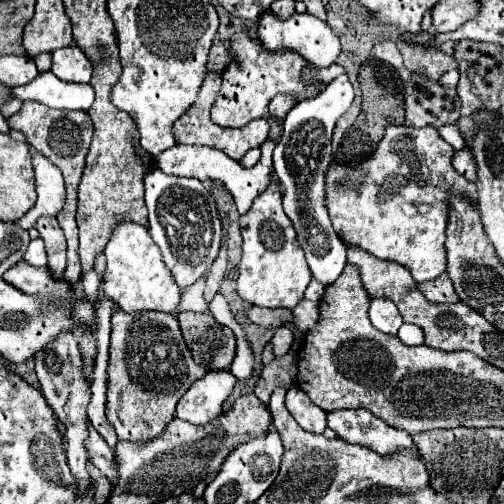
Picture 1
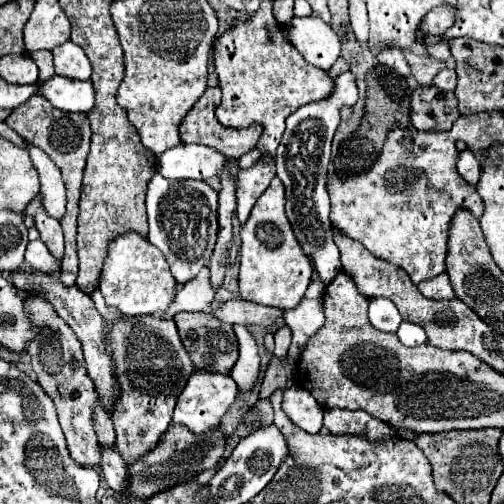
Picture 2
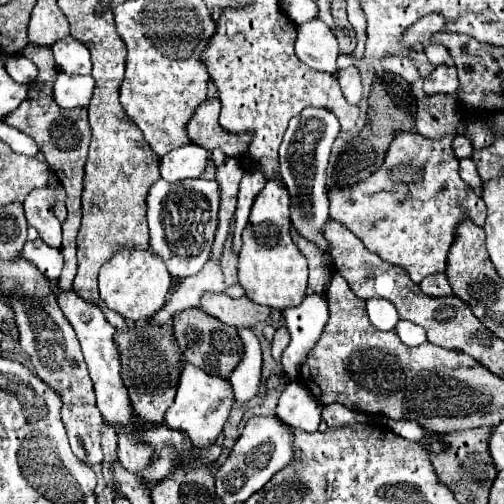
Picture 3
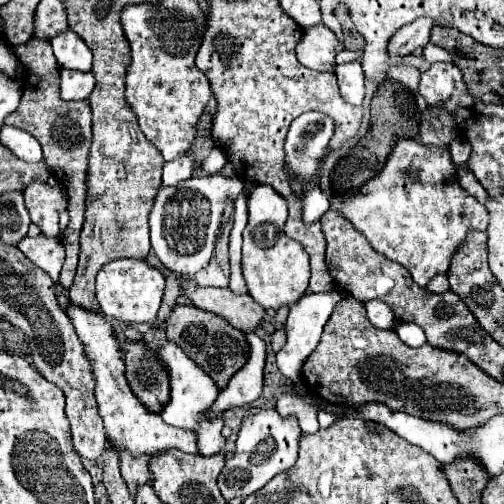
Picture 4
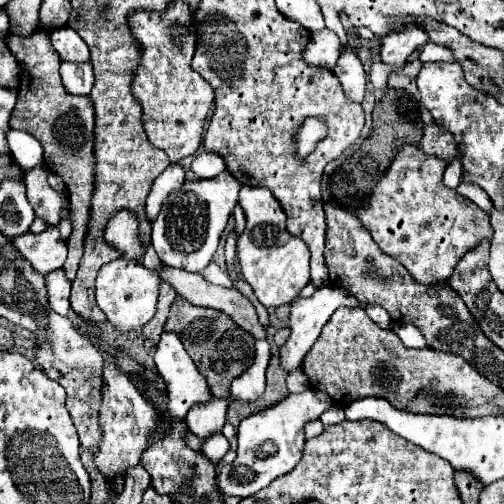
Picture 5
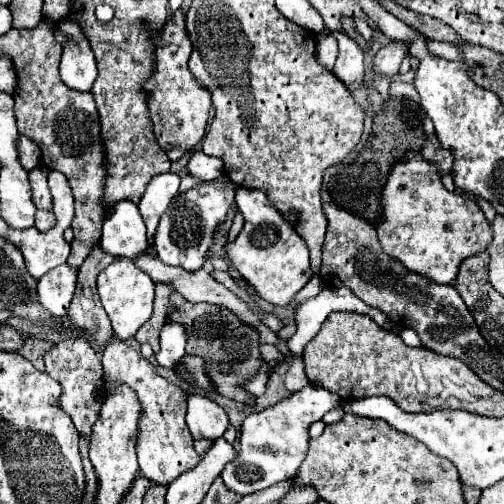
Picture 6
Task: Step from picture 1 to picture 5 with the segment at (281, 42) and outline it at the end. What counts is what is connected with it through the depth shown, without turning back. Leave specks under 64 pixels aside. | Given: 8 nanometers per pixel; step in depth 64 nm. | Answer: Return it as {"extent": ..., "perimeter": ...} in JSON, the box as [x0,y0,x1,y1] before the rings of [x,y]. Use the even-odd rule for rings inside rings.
{"extent":[302,28,340,70],"perimeter":[[[328,28],[312,32],[308,44],[302,50],[302,58],[306,60],[306,64],[328,70],[334,70],[338,56],[340,56],[340,40]]]}

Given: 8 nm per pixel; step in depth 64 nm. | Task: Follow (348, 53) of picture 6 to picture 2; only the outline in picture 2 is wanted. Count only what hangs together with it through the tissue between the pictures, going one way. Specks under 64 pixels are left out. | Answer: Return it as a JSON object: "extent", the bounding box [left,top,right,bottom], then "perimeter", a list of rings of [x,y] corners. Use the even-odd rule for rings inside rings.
{"extent":[276,72,358,282],"perimeter":[[[344,72],[334,80],[332,96],[300,106],[292,116],[286,118],[284,138],[276,150],[276,176],[286,188],[286,216],[294,228],[294,234],[304,250],[304,254],[314,264],[314,270],[322,282],[330,282],[340,270],[340,250],[334,246],[332,224],[328,220],[330,200],[326,192],[328,164],[330,164],[330,144],[338,126],[322,126],[322,116],[328,122],[340,120],[342,106],[354,106],[358,100],[358,88],[354,84],[354,74]]]}

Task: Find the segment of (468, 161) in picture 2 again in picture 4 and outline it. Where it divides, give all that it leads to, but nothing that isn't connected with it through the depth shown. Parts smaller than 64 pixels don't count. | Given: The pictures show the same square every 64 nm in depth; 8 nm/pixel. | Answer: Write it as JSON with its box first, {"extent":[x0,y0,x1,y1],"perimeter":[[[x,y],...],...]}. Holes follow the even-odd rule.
{"extent":[458,164,488,204],"perimeter":[[[462,164],[462,166],[460,166],[460,170],[458,170],[458,180],[460,180],[462,188],[466,188],[472,196],[478,198],[480,204],[486,202],[488,192],[486,192],[478,182],[476,182],[476,176],[472,176],[472,170],[468,168],[468,164]]]}

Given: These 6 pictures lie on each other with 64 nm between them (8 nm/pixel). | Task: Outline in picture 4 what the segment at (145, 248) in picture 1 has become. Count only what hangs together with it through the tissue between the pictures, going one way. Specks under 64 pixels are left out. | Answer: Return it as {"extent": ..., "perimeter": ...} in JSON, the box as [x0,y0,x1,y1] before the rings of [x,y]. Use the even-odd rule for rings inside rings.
{"extent":[96,258,166,324],"perimeter":[[[118,258],[102,266],[96,276],[96,296],[100,302],[100,310],[108,318],[120,318],[130,324],[150,322],[156,318],[162,296],[166,288],[166,276],[150,266],[146,258]]]}

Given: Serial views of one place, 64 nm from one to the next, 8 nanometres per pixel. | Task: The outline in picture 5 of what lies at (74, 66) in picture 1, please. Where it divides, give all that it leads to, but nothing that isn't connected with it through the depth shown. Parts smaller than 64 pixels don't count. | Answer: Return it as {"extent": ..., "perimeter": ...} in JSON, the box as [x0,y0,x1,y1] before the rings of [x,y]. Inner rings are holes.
{"extent":[50,26,90,64],"perimeter":[[[68,26],[58,28],[50,34],[52,46],[58,52],[60,60],[64,62],[72,62],[72,64],[82,64],[82,62],[90,62],[90,52],[88,46],[84,44],[84,40]]]}

